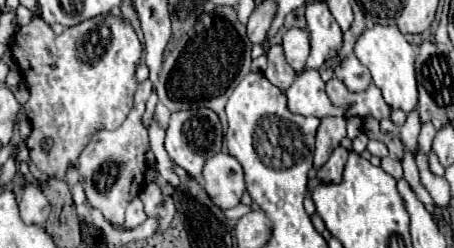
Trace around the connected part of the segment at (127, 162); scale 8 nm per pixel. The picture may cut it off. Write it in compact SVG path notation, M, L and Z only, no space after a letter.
M151 81L139 83L135 93L135 105L127 115L127 119L123 121L123 125L117 127L115 131L95 133L89 145L83 149L77 163L77 171L81 175L81 185L85 189L89 205L99 209L111 225L123 225L125 209L129 201L135 195L139 195L143 185L143 175L147 169L143 155L149 149L149 139L147 139L147 129L141 123L141 115L145 111L145 101L149 99L151 91L153 91Z

